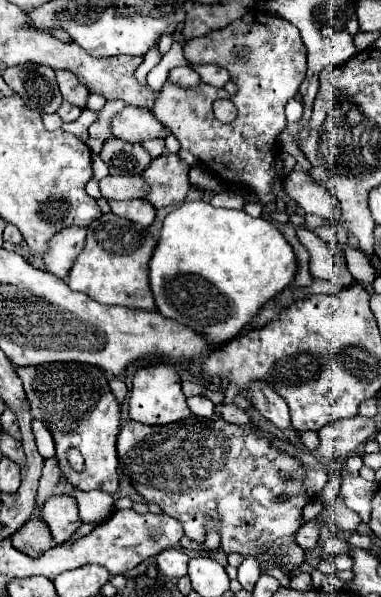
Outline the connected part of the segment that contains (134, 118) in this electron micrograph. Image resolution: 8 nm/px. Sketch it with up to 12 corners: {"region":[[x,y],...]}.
{"region":[[125,106],[111,118],[113,138],[165,138],[165,126],[147,108]]}

